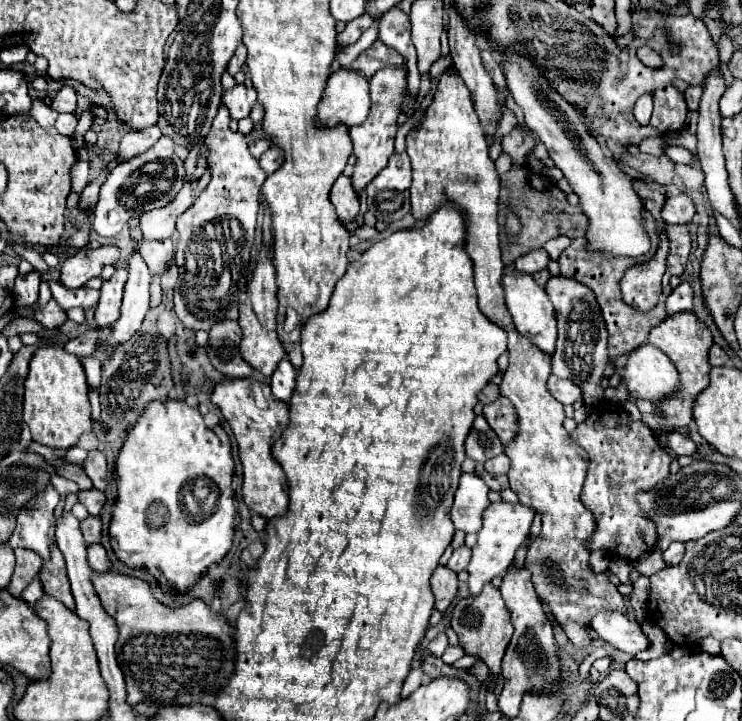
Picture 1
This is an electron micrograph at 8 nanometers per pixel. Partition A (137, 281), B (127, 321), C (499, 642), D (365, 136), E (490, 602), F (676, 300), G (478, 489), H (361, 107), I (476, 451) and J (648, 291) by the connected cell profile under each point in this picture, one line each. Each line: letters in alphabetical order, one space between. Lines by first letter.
A B
C E
D
F
G
H
I
J

